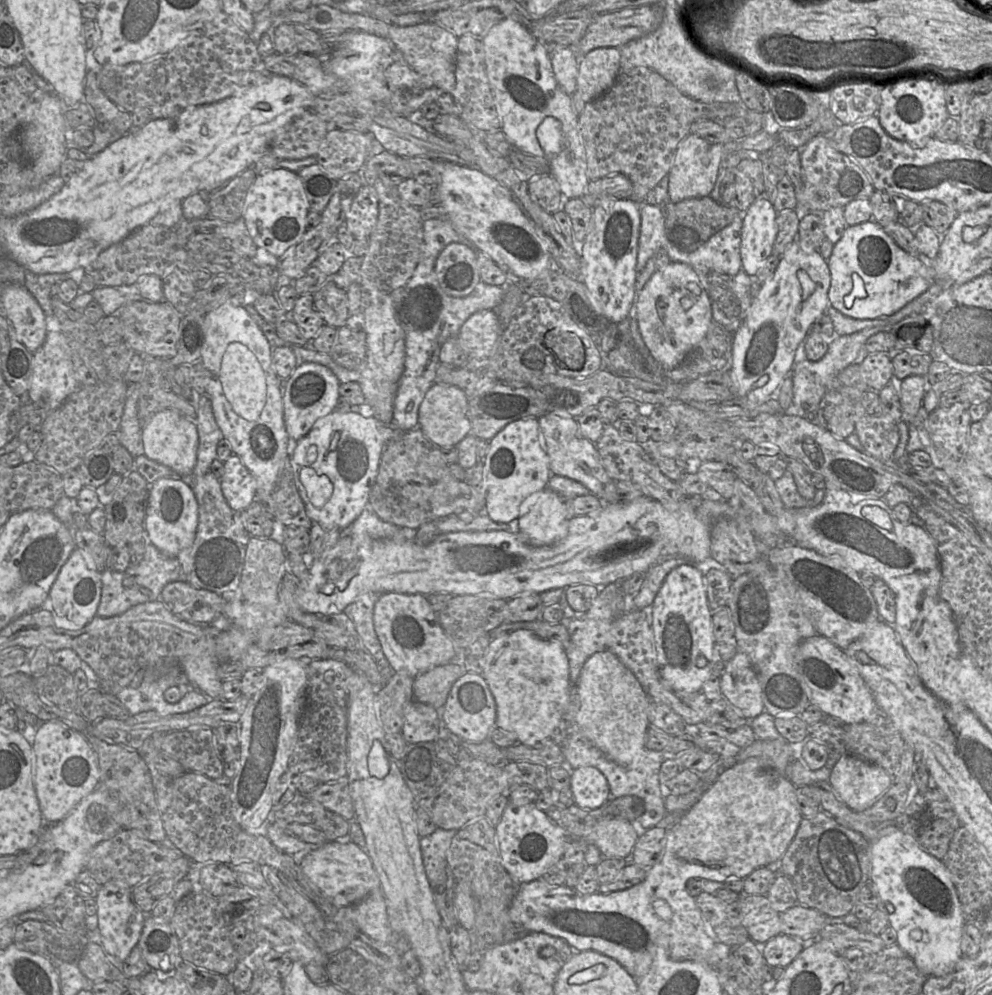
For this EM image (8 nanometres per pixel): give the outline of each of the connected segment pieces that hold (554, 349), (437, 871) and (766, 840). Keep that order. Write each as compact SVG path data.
M552 328L544 335L544 345L570 370L580 369L585 361L585 348L577 335L570 331Z
M437 828L431 835L420 838L423 866L429 885L435 884L447 866L446 854L457 830Z
M747 758L722 770L701 798L679 815L666 832L660 860L647 869L640 883L620 891L581 895L574 888L565 885L550 887L536 879L519 884L508 909L509 917L528 932L543 932L560 937L578 951L593 950L609 956L635 979L649 971L658 948L664 948L672 960L695 960L714 967L733 949L716 944L707 935L695 897L687 891L687 880L697 878L723 883L727 878L744 879L754 870L780 861L802 818L796 786L771 769L770 760Z

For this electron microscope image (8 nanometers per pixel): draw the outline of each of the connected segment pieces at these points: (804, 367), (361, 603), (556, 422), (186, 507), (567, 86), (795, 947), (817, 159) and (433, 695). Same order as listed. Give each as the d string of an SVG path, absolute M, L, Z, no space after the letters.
M872 327L848 335L836 335L830 342L826 354L818 361L802 360L794 364L791 377L793 384L793 401L791 406L785 410L786 413L811 417L816 411L821 399L834 378L846 367L863 358L867 351L864 344L869 337L880 332L887 331L891 327Z
M363 593L359 595L343 613L350 618L360 641L372 656L378 667L388 666L373 626L373 609L379 594Z
M545 413L538 418L539 428L546 445L546 453L549 457L551 474L576 480L604 504L620 502L615 489L615 481L606 473L595 443L582 436L575 418L556 413Z
M160 478L150 486L145 516L148 541L169 557L190 547L198 526L198 504L192 488L182 480Z
M560 47L550 52L552 70L558 86L568 95L576 90L578 64L574 47Z
M778 934L761 946L765 963L771 967L787 967L804 949L799 939Z
M816 135L800 150L800 164L802 173L802 188L797 191L797 204L800 212L822 213L833 207L844 207L848 203L859 199L869 199L875 191L866 172L851 158L836 149L830 136Z
M448 663L423 672L413 679L414 699L439 710L446 702L453 683L466 674L464 665Z

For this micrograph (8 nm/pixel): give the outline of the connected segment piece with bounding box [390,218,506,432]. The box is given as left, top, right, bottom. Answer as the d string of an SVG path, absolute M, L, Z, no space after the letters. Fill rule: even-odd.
M447 218L423 220L418 264L407 284L390 293L397 319L405 332L404 371L398 383L390 424L401 432L418 428L419 406L435 383L436 370L441 363L439 352L442 344L451 337L457 337L461 326L472 314L481 310L496 310L505 295L506 286L490 285L483 281L465 297L446 294L438 283L435 264L438 254L452 242L466 244L473 250L472 243L456 231Z

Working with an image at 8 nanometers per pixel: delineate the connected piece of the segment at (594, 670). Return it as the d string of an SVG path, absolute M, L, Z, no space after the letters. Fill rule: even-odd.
M610 650L596 652L582 666L576 694L579 701L576 721L584 738L613 762L622 766L630 765L646 749L646 731L650 724L647 707L651 700L634 674Z

